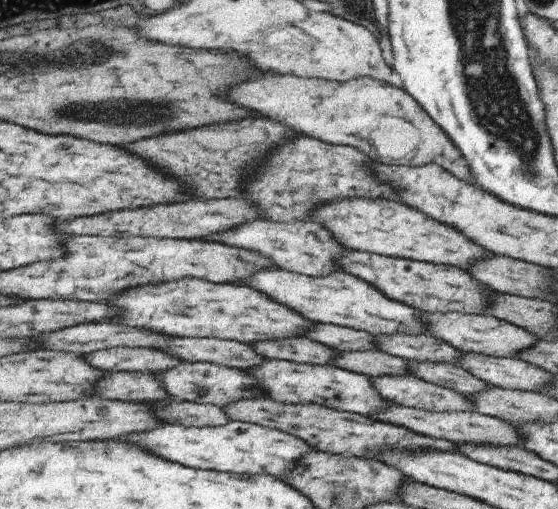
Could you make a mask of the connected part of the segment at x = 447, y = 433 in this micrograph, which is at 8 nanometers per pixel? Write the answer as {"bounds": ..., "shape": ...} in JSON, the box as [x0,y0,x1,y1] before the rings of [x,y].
{"bounds":[371,404,520,447],"shape":[[[398,404],[388,405],[378,415],[371,415],[376,421],[386,421],[390,425],[403,427],[408,431],[420,433],[424,437],[432,439],[448,440],[452,443],[464,443],[464,445],[490,445],[490,447],[518,447],[520,446],[520,435],[516,424],[509,423],[496,417],[484,415],[474,411],[454,411],[454,413],[434,413],[423,409],[399,406]]]}

